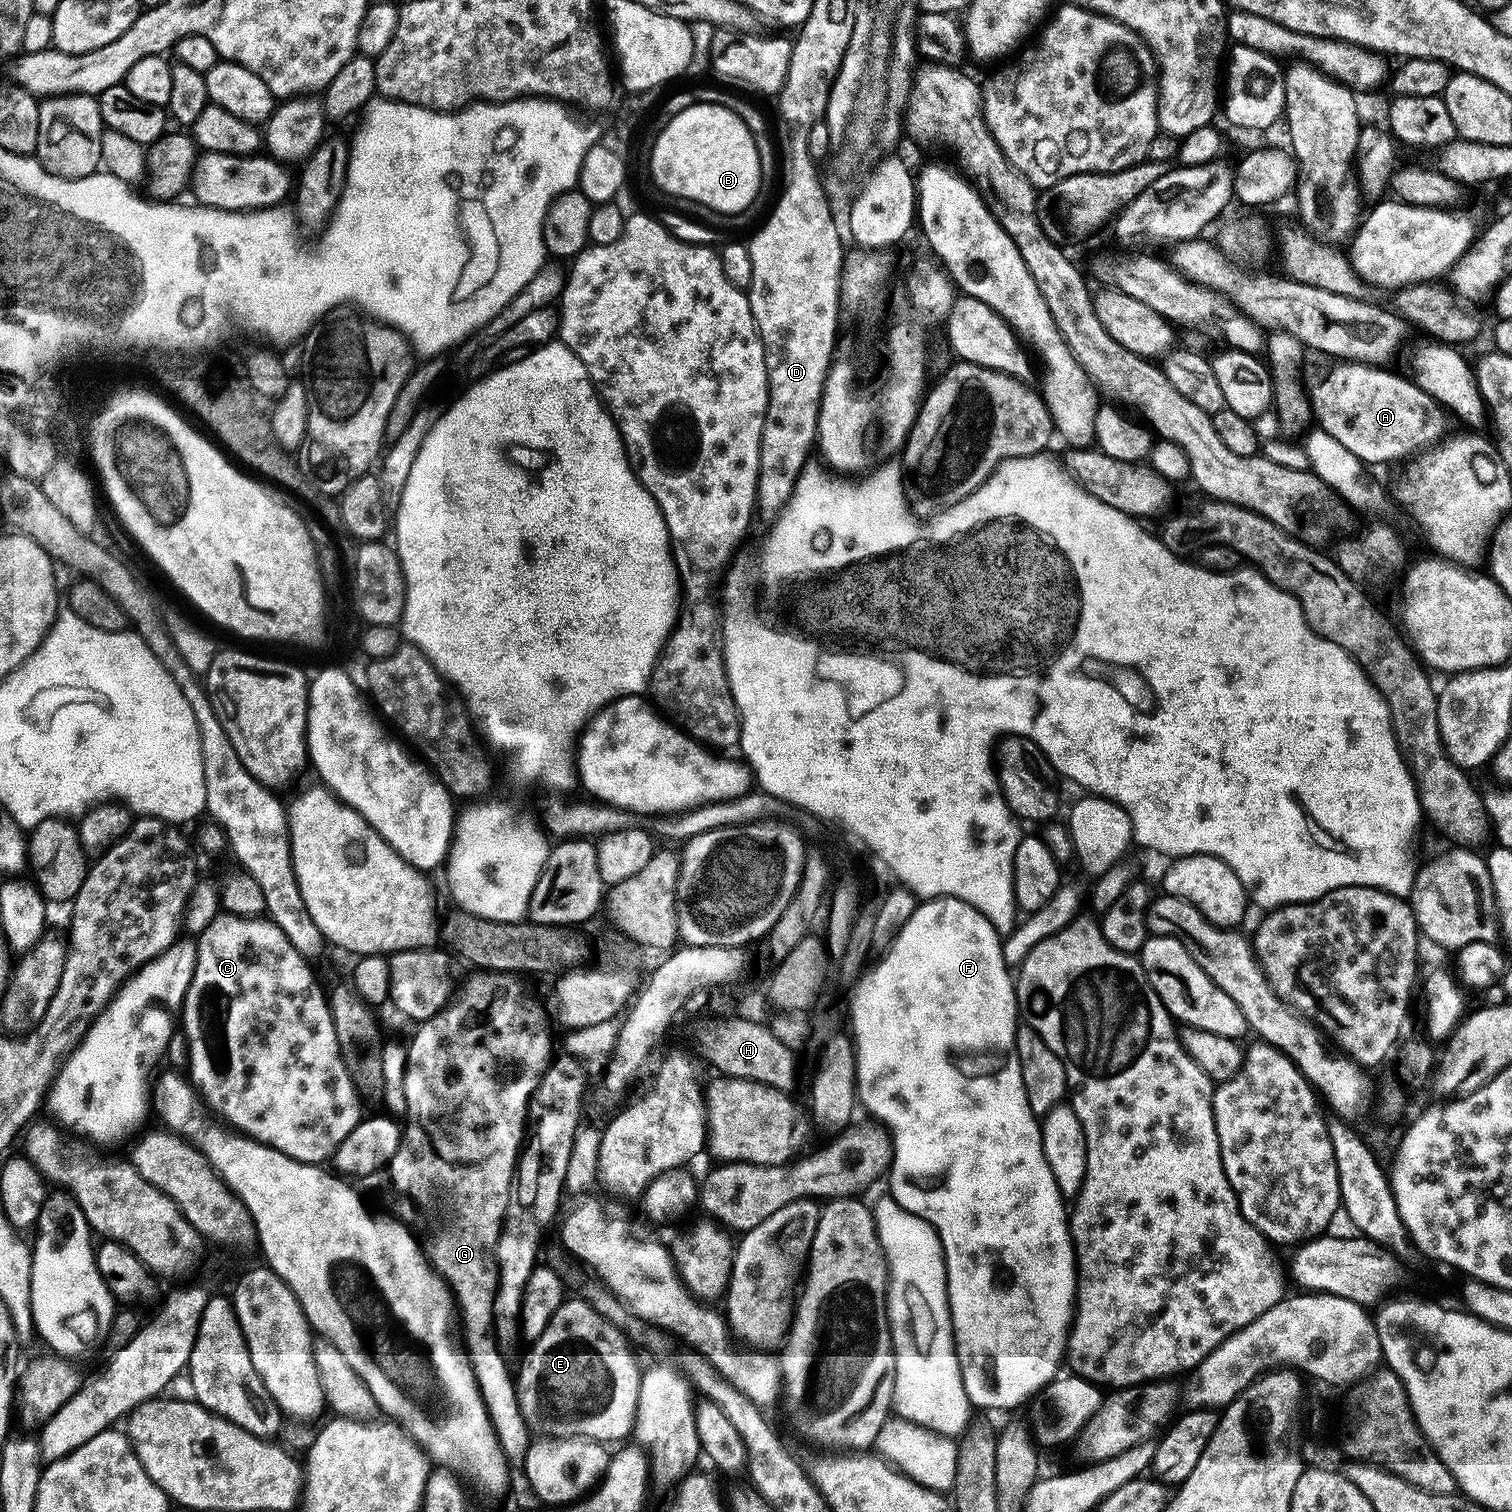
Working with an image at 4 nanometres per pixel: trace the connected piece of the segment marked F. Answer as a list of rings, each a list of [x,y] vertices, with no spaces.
[[[938,896],[925,899],[923,902],[917,903],[916,909],[910,914],[909,920],[906,921],[905,924],[901,926],[899,932],[892,937],[891,943],[888,944],[884,952],[886,953],[885,956],[882,957],[869,972],[864,970],[859,973],[858,979],[855,981],[856,1000],[854,1001],[853,998],[848,997],[850,1006],[846,1009],[847,1015],[852,1015],[852,1032],[850,1031],[850,1039],[855,1051],[855,1093],[859,1103],[861,1105],[864,1103],[865,1106],[881,1120],[879,1123],[890,1133],[891,1151],[894,1153],[890,1160],[890,1176],[892,1172],[890,1195],[906,1210],[910,1210],[910,1214],[914,1214],[932,1225],[932,1227],[936,1229],[936,1233],[940,1236],[940,1244],[944,1248],[944,1265],[948,1271],[948,1310],[952,1313],[952,1335],[956,1338],[956,1357],[960,1363],[960,1373],[964,1379],[964,1389],[966,1390],[968,1399],[975,1407],[977,1404],[980,1408],[1016,1408],[1023,1400],[1030,1399],[1040,1387],[1041,1391],[1041,1389],[1057,1379],[1058,1373],[1061,1371],[1061,1369],[1059,1370],[1060,1364],[1062,1368],[1062,1361],[1066,1356],[1068,1333],[1072,1327],[1074,1305],[1076,1303],[1076,1249],[1072,1246],[1070,1212],[1067,1207],[1064,1209],[1064,1204],[1066,1204],[1065,1197],[1060,1195],[1058,1182],[1046,1162],[1041,1121],[1032,1115],[1030,1102],[1026,1098],[1026,1090],[1022,1082],[1022,1070],[1020,1069],[1018,1054],[1015,1050],[1016,1030],[1018,1027],[1016,985],[1014,983],[1013,973],[1004,962],[1001,945],[1001,933],[997,932],[996,928],[989,922],[987,916],[983,916],[974,906],[970,906],[966,902],[962,902],[953,896]]]

